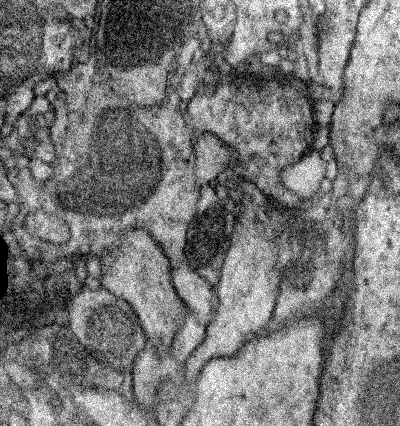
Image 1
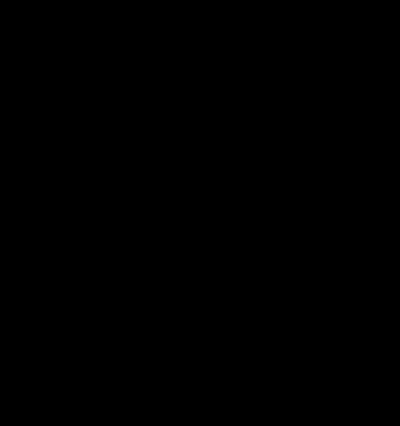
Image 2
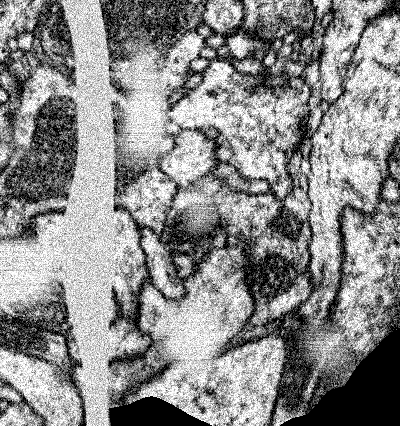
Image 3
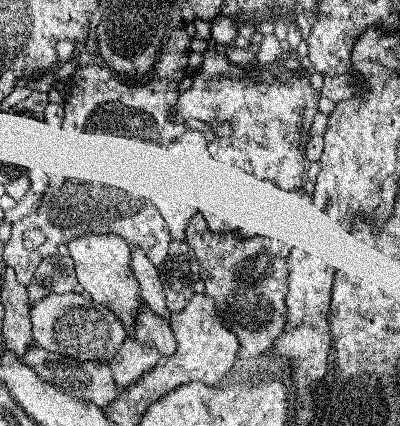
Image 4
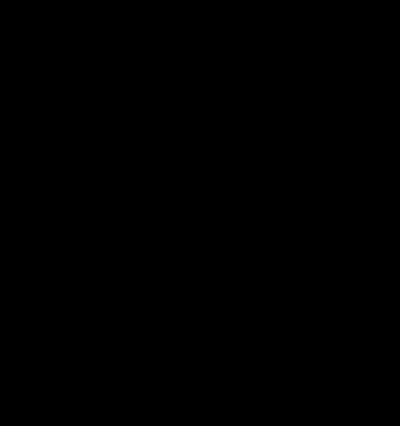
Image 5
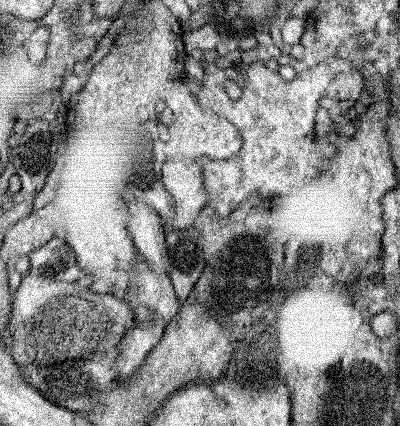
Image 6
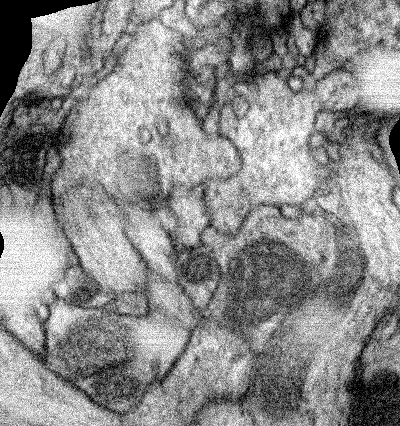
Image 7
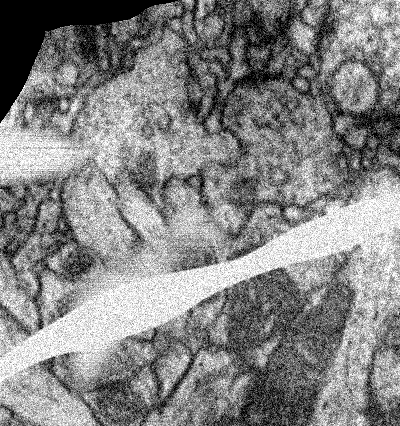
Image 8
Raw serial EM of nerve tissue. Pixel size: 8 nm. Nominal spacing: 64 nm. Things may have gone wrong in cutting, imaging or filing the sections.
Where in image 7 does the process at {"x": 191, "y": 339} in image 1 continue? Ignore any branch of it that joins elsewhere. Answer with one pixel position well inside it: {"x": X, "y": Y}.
{"x": 168, "y": 304}

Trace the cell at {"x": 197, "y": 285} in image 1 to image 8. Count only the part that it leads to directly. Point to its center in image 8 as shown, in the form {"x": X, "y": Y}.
{"x": 138, "y": 211}

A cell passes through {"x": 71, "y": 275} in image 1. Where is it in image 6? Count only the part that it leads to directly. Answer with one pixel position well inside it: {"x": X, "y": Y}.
{"x": 52, "y": 258}

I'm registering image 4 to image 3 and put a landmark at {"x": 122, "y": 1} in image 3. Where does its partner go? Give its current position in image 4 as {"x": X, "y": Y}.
{"x": 122, "y": 6}

